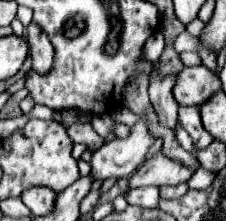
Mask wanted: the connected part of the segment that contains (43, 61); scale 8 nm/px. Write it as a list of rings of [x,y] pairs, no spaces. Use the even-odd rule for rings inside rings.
[[[31,22],[27,26],[27,42],[29,42],[29,48],[31,48],[33,68],[41,74],[49,72],[49,68],[53,64],[53,46],[51,46],[47,34],[41,30],[39,24]]]

